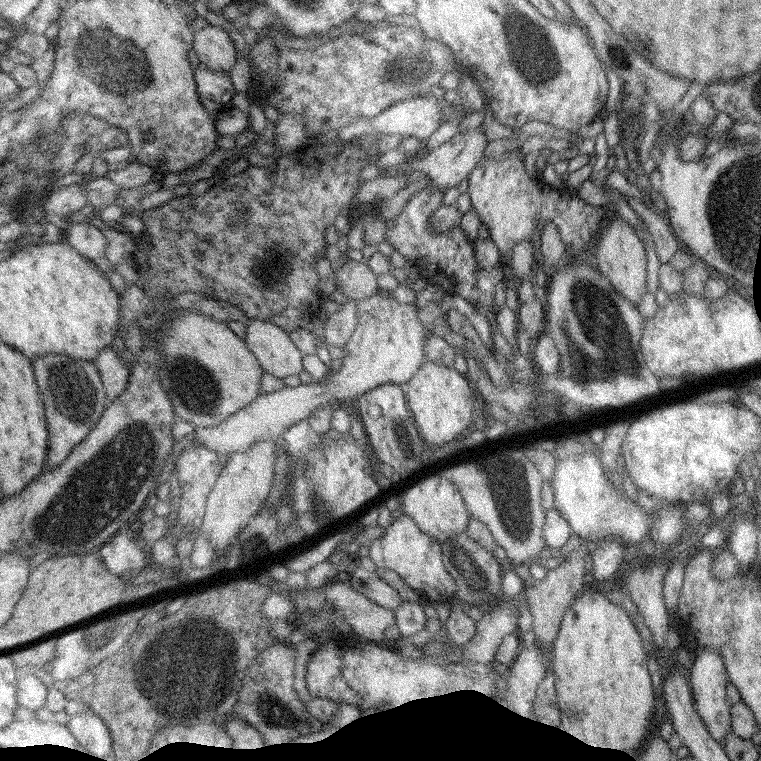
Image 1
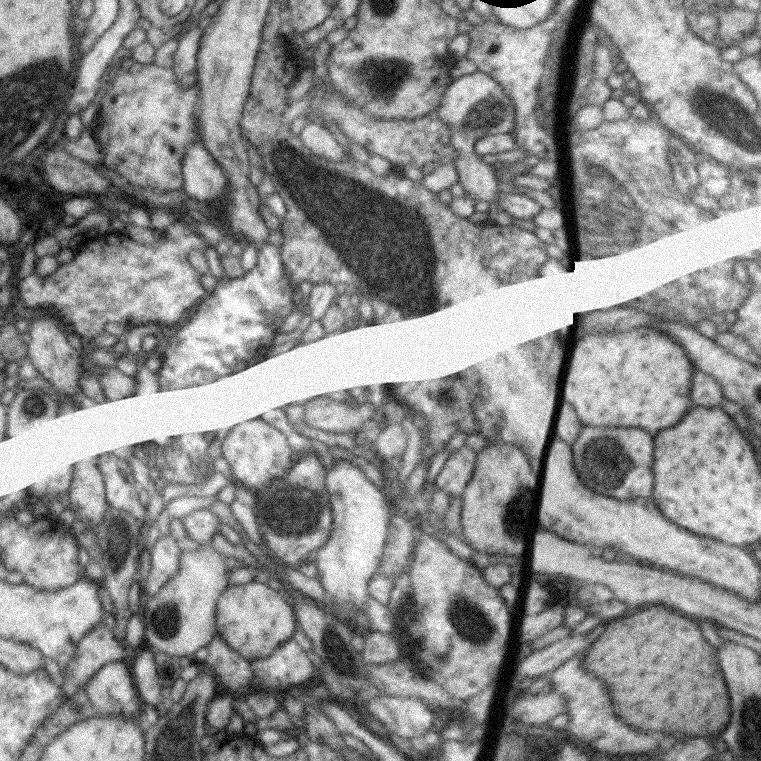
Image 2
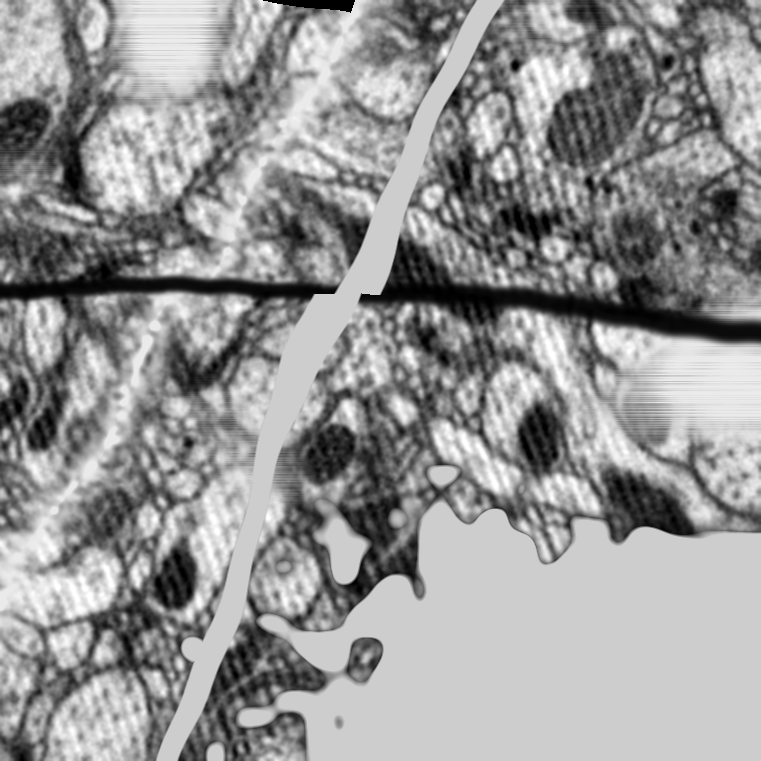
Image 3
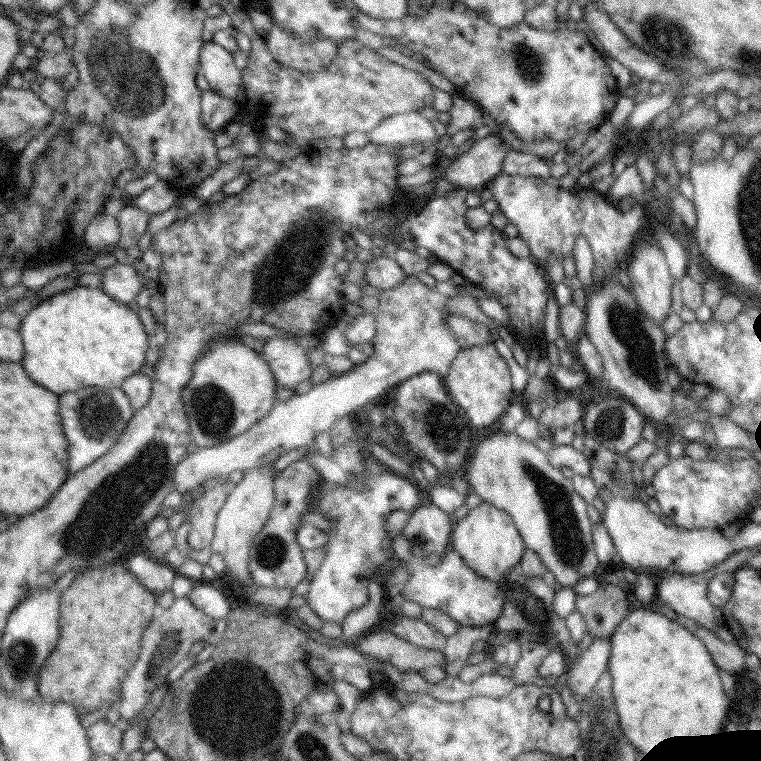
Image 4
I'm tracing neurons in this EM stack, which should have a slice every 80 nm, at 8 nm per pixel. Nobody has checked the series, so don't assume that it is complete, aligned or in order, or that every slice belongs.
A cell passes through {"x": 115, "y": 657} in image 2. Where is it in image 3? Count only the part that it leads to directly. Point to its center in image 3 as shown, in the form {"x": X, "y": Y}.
{"x": 66, "y": 649}

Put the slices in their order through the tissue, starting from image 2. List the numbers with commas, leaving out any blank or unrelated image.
2, 3, 4, 1

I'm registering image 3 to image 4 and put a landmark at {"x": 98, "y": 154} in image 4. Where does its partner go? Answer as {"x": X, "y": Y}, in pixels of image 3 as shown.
{"x": 621, "y": 195}

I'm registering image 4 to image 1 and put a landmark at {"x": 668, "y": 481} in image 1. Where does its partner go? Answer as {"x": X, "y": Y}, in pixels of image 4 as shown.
{"x": 692, "y": 516}

